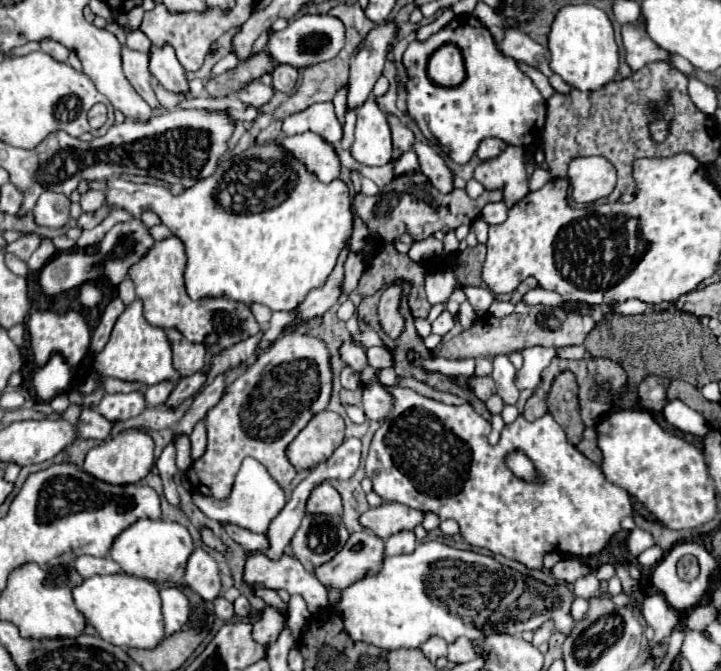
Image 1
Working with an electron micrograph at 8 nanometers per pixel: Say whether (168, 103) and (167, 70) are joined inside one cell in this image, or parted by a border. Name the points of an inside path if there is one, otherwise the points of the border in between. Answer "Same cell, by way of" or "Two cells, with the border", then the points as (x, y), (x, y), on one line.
Two cells, with the border (153, 78), (157, 78), (158, 82), (161, 82), (161, 85), (165, 87), (167, 91), (172, 91), (173, 93), (180, 93), (187, 96)

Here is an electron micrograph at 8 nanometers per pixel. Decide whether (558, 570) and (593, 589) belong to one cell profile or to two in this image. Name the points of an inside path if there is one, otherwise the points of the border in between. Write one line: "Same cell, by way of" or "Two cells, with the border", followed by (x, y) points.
Two cells, with the border (571, 585), (574, 582), (576, 582), (578, 578), (581, 578), (583, 575), (588, 575), (590, 572), (593, 571)

